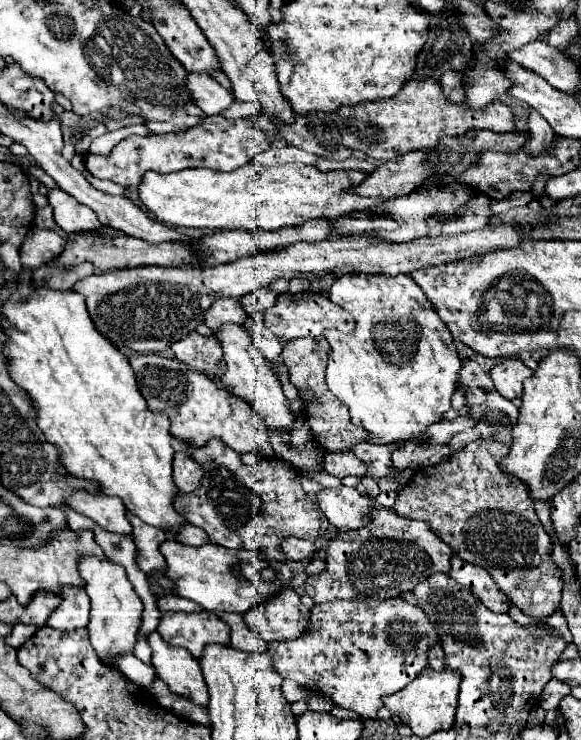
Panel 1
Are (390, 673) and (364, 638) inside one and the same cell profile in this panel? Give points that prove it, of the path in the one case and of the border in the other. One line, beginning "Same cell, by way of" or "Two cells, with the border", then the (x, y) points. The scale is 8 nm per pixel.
Same cell, by way of (386, 667)

